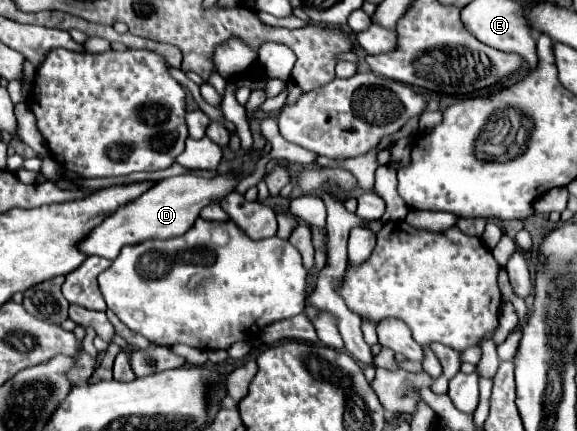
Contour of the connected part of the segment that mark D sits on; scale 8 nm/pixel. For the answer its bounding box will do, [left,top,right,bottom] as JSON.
[81,172,241,260]

